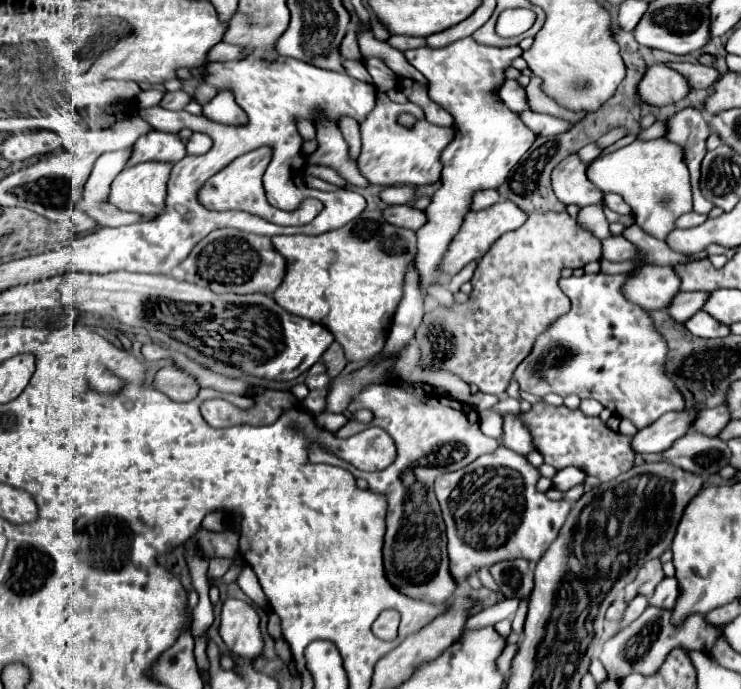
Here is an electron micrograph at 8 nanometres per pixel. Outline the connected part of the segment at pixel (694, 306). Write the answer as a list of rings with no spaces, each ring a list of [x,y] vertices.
[[[680,292],[668,306],[668,314],[678,322],[686,322],[688,318],[692,318],[692,314],[702,310],[708,298],[710,292]]]

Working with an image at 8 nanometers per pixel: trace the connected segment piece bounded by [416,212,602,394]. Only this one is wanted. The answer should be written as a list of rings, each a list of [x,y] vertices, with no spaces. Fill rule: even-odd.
[[[568,212],[530,214],[524,226],[496,240],[490,252],[478,262],[472,276],[474,290],[466,304],[456,304],[454,308],[438,306],[424,314],[422,324],[416,330],[416,342],[422,352],[420,364],[450,370],[466,384],[476,384],[480,392],[504,392],[508,388],[512,372],[528,356],[528,350],[532,350],[536,334],[540,334],[540,330],[546,330],[552,322],[556,322],[556,318],[568,314],[570,310],[570,298],[558,286],[560,272],[564,268],[584,268],[588,262],[600,258],[600,240],[592,232],[580,228],[580,224],[570,218]]]

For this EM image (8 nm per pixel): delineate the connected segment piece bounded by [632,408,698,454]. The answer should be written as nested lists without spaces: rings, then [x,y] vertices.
[[[686,408],[682,412],[664,414],[654,424],[650,424],[648,428],[642,428],[634,436],[634,440],[632,440],[634,450],[638,454],[668,450],[680,436],[684,436],[690,430],[696,416],[698,416],[696,408]]]

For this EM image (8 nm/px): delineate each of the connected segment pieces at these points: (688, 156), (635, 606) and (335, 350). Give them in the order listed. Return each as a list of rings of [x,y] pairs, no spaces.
[[[686,108],[682,112],[676,112],[668,120],[668,134],[666,140],[678,144],[684,148],[684,162],[692,176],[692,188],[694,188],[694,212],[708,214],[714,204],[700,194],[700,162],[706,154],[706,138],[710,136],[710,128],[696,108]]]
[[[636,596],[636,598],[628,604],[628,610],[626,610],[624,620],[620,622],[620,628],[624,628],[624,626],[628,626],[630,622],[634,622],[634,620],[646,610],[646,606],[648,606],[648,598],[644,598],[644,596]]]
[[[334,342],[324,354],[322,354],[322,362],[328,368],[328,376],[336,378],[344,368],[346,368],[346,358],[344,358],[344,350],[338,342]]]

